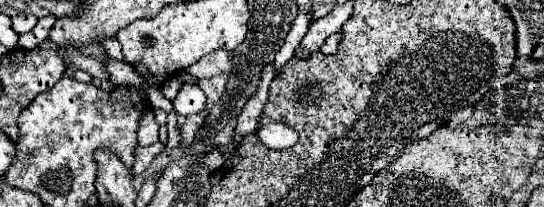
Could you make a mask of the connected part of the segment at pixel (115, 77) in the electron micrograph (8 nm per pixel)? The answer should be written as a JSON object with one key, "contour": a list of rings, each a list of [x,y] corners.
{"contour":[[[105,56],[103,60],[103,66],[107,70],[107,76],[109,76],[109,82],[113,82],[115,86],[121,86],[121,84],[131,84],[131,86],[139,86],[139,76],[135,74],[133,66],[123,62],[123,60],[115,60],[111,56]]]}

